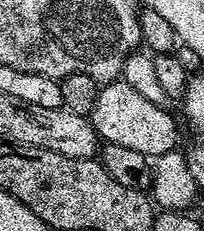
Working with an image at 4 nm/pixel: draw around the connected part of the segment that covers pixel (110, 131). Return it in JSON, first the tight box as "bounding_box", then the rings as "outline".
{"bounding_box":[90,79,178,159],"outline":[[[121,79],[105,82],[96,95],[96,107],[90,112],[90,122],[94,130],[105,143],[117,143],[132,151],[140,151],[148,159],[164,155],[168,151],[178,149],[178,125],[169,113],[166,105],[152,103],[152,99],[144,99],[133,87]]]}

